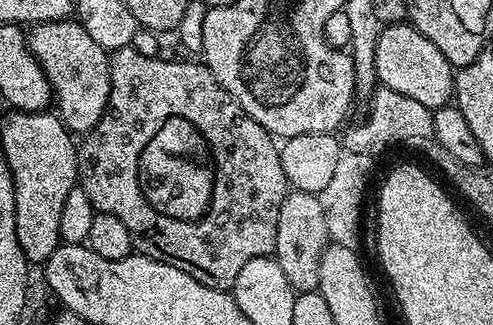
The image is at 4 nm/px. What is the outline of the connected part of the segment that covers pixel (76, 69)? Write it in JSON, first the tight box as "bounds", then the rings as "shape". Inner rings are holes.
{"bounds":[27,20,109,135],"shape":[[[76,20],[36,23],[28,31],[27,37],[31,52],[35,60],[39,60],[53,89],[53,102],[61,122],[74,135],[88,134],[95,124],[99,124],[109,103],[109,54],[99,48],[95,40],[91,40],[91,35]]]}

